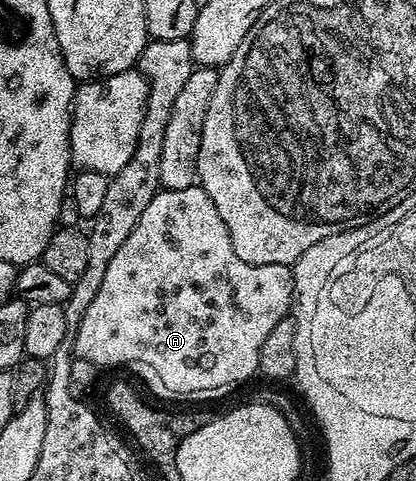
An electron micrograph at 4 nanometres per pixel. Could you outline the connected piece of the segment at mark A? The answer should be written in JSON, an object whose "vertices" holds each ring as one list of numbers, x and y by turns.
{"vertices":[[201,185,175,190,159,189,158,195,144,208,144,216,132,228,132,236,120,244,116,256,108,264,108,272,104,272,104,280,100,280,100,289,88,304,88,312,80,320,78,329,72,334,72,350,75,355,88,360,93,366,147,366,162,381,166,390,174,394,202,394,205,390,222,390,225,386,234,386,237,382,246,382,258,374,260,348,264,348,264,340,280,320,284,320,294,304,294,272,284,264,248,264,248,260,240,260,236,256,236,248,232,248,232,240,228,236,228,228,224,228,224,220,220,220,220,212,216,212,216,204,204,192]]}

